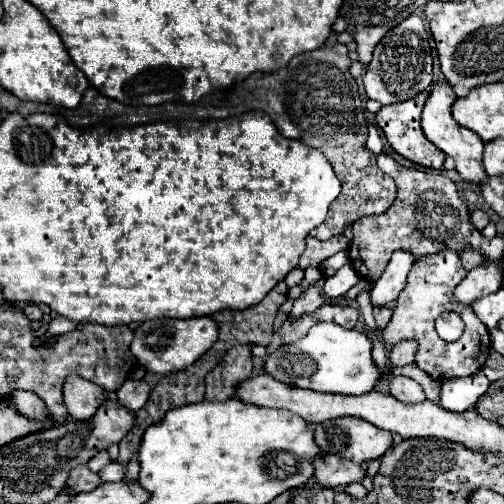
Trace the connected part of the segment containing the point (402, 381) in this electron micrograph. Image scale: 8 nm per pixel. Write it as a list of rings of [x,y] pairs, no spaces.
[[[393,376],[389,380],[389,390],[391,394],[405,402],[405,404],[417,404],[417,402],[425,402],[425,392],[421,390],[421,386],[405,376]]]

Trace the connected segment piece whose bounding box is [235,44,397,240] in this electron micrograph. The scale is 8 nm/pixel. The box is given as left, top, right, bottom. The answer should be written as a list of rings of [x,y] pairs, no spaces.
[[[327,44],[327,46],[321,46],[317,50],[295,56],[285,68],[281,68],[277,72],[253,74],[247,80],[243,80],[243,84],[235,86],[235,94],[241,96],[241,98],[245,96],[247,102],[253,102],[261,112],[265,112],[283,136],[297,138],[299,142],[305,142],[307,146],[321,150],[325,154],[325,158],[331,162],[333,170],[335,170],[335,176],[341,180],[343,190],[337,196],[337,200],[331,204],[325,222],[311,232],[311,236],[315,236],[317,240],[329,240],[333,236],[343,234],[343,230],[347,226],[351,226],[353,222],[357,222],[359,218],[373,216],[373,214],[383,214],[393,204],[395,190],[397,190],[391,176],[387,176],[379,170],[377,154],[371,152],[365,146],[365,142],[367,142],[367,120],[365,120],[365,114],[363,114],[363,108],[361,108],[357,82],[351,76],[349,66],[351,66],[351,58],[349,58],[347,46]]]

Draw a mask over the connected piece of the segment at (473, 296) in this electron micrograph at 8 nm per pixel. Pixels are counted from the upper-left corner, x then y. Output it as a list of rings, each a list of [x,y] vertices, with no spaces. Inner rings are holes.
[[[483,262],[481,268],[475,268],[469,272],[463,282],[455,288],[455,302],[461,306],[471,306],[475,300],[489,296],[501,288],[501,278],[503,278],[503,268],[501,264],[489,264]]]

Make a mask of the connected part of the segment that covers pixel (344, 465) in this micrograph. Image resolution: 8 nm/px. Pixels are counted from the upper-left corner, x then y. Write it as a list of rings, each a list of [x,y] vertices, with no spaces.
[[[331,454],[315,456],[313,468],[315,468],[315,478],[321,482],[321,486],[329,486],[329,488],[349,482],[361,482],[365,476],[363,466],[353,464],[349,460],[341,460],[339,456],[331,456]]]

